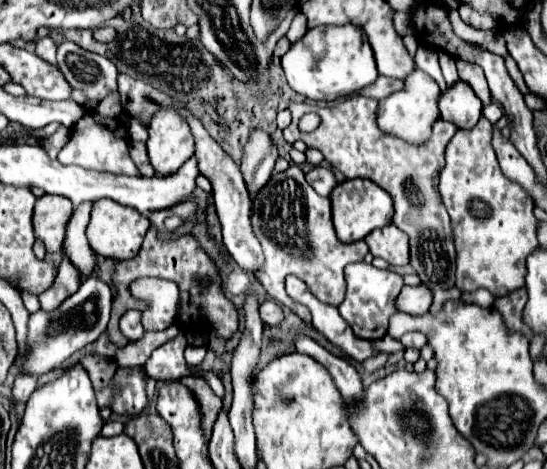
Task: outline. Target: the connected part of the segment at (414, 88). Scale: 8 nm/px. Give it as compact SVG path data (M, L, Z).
M414 70L404 80L402 90L380 100L380 104L378 104L378 126L380 126L380 130L394 134L394 136L398 136L406 142L412 142L412 144L420 144L420 142L428 140L430 130L432 130L432 122L440 116L438 94L440 94L438 84L428 74L424 74L422 70Z

